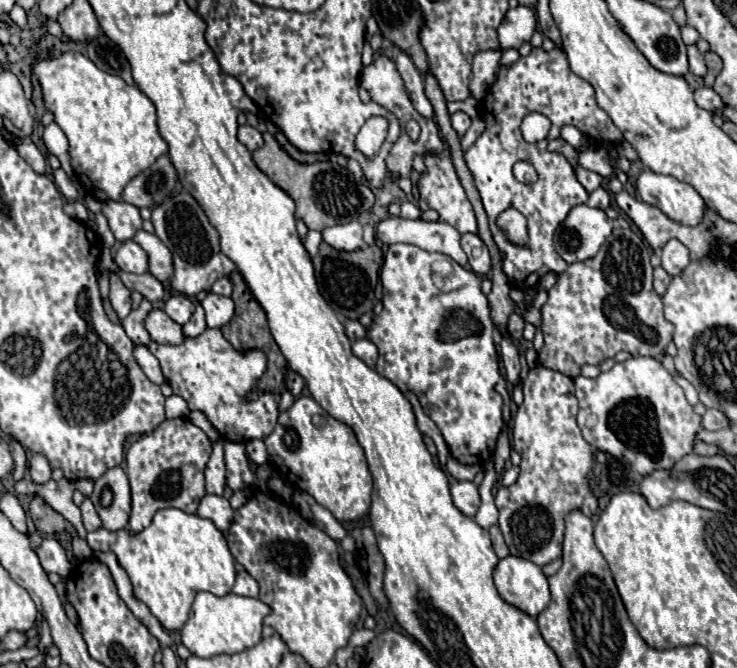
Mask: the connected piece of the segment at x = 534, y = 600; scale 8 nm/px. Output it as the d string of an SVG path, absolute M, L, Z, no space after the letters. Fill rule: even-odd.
M508 555L494 571L500 597L530 617L538 617L550 605L548 579L540 567L526 559Z

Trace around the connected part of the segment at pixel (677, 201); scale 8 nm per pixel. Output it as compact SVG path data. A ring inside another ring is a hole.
M644 169L636 181L636 191L644 203L662 209L668 217L684 225L696 225L704 213L704 201L688 185L670 175Z

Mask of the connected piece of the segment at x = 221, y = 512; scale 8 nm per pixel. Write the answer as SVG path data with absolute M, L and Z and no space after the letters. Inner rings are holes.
M206 495L206 497L200 501L198 515L214 521L214 525L216 525L220 531L228 531L228 527L230 527L230 523L232 523L234 511L232 511L232 507L230 507L230 503L228 503L226 497Z

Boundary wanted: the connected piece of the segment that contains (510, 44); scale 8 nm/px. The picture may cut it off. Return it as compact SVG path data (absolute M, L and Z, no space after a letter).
M518 5L516 9L510 9L504 15L502 25L498 27L498 41L502 51L518 49L522 43L528 43L534 31L536 31L536 15L530 7Z

